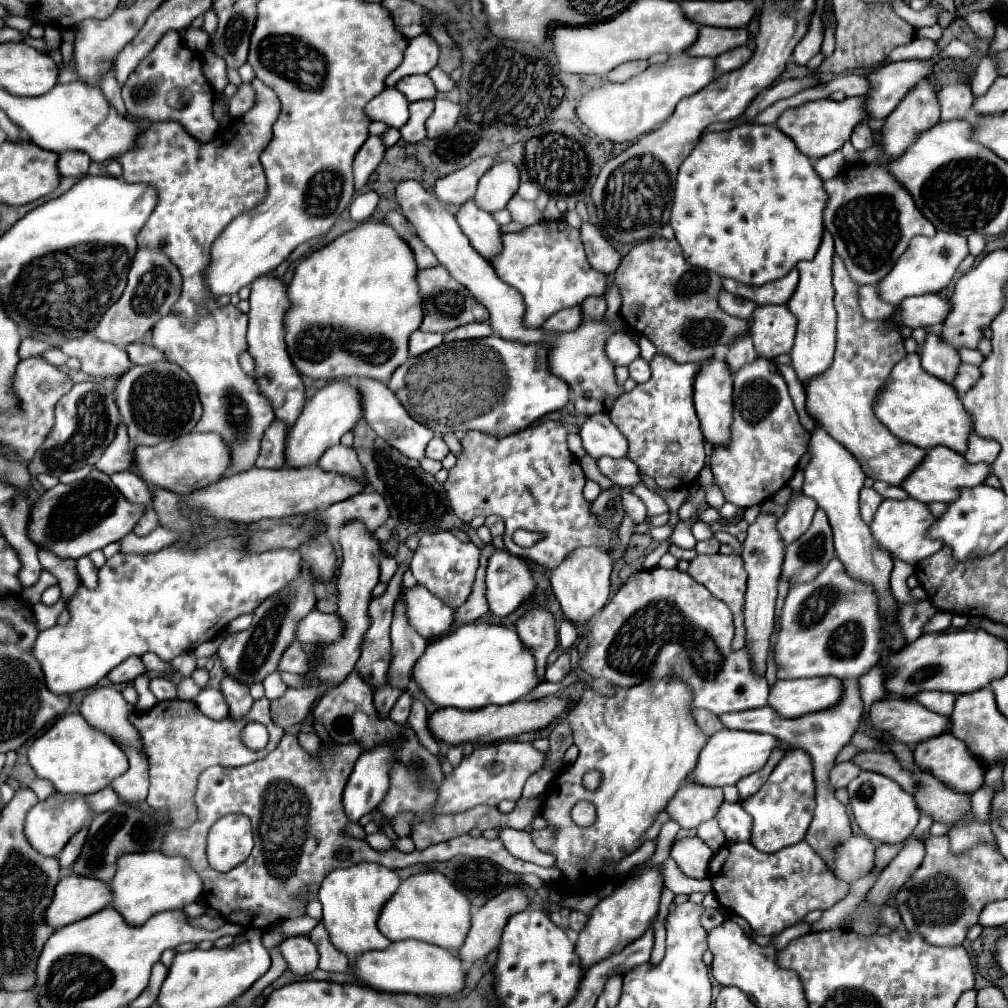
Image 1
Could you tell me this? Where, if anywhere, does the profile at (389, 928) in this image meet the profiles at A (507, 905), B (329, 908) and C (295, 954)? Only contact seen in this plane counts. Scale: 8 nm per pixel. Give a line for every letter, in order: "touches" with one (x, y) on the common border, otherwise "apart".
A: touches (468, 930)
B: touches (381, 909)
C: apart

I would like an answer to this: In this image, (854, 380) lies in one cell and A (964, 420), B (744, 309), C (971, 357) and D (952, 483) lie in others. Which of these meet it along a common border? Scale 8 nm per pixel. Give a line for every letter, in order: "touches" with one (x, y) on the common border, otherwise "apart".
A: touches (883, 423)
B: apart
C: apart
D: touches (914, 468)

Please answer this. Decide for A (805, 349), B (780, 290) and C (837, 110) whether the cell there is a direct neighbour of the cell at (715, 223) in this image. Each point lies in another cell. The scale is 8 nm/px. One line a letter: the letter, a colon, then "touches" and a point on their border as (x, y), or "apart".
A: touches (815, 253)
B: touches (760, 284)
C: touches (794, 142)

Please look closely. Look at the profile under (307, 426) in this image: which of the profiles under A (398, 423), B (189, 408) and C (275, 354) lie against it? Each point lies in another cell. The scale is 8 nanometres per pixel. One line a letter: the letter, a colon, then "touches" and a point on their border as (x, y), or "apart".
A: touches (360, 400)
B: apart
C: touches (294, 422)

